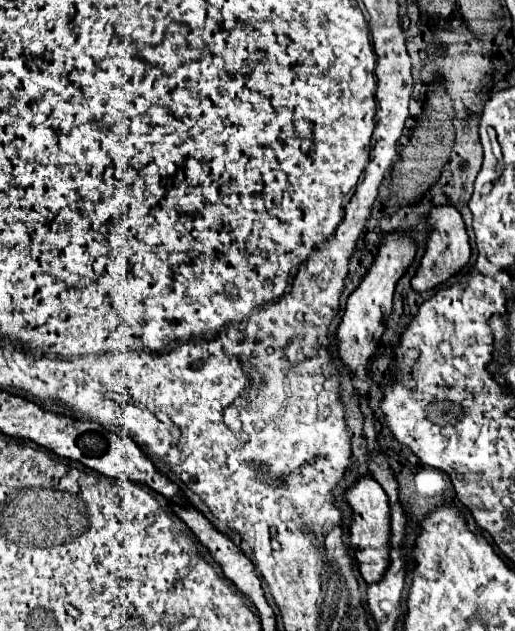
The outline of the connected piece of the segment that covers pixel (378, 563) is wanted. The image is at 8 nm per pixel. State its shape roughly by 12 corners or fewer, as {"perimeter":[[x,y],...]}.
{"perimeter":[[373,478],[347,490],[351,546],[367,584],[389,568],[389,498]]}

